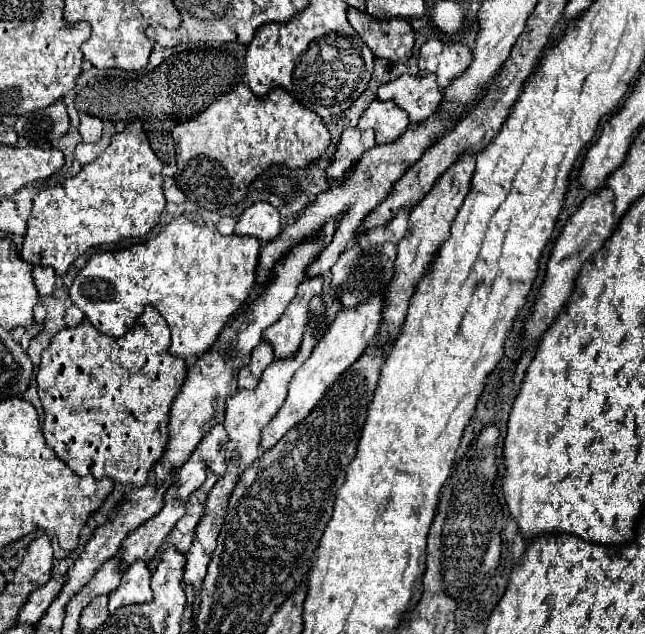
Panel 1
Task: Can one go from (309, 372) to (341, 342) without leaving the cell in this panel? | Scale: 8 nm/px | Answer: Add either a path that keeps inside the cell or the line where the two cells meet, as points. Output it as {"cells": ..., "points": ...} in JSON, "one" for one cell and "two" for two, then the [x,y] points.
{"cells":"one","points":[[325,358]]}

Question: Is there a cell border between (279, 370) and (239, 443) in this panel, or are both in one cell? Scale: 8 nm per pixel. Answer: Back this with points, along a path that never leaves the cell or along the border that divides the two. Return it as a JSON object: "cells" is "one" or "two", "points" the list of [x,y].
{"cells":"one","points":[[259,415],[243,429],[241,443]]}

